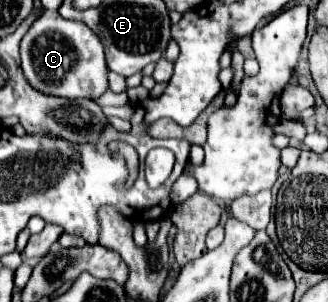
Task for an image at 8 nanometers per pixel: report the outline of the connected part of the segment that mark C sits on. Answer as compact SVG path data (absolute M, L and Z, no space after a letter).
M64 19L62 37L24 37L20 45L22 55L22 71L30 85L46 95L58 95L66 99L96 99L108 89L108 67L104 61L104 47L80 21L68 21Z

